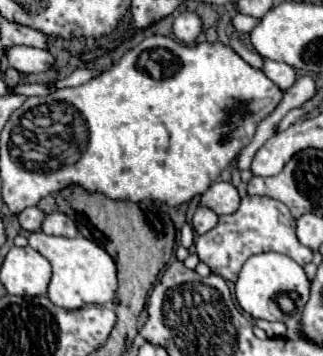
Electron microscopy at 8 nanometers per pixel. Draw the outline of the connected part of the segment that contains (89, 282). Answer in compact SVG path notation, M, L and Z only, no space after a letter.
M35 231L29 235L29 245L35 251L39 251L53 267L51 289L47 291L47 297L57 307L79 309L79 307L89 305L89 303L109 305L115 301L115 293L117 293L115 261L97 243L85 239L83 235L67 239L67 237L53 237L53 235L47 235L43 231Z

